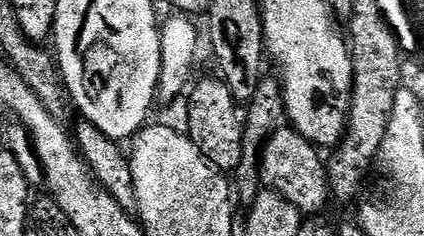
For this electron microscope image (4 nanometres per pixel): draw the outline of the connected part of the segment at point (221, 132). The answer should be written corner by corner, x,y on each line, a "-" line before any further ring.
209,76
206,80
201,80
197,85
192,85
191,91
188,93
187,99
189,102
189,131
187,133
190,140
195,142
195,146
209,160
210,164
222,174
236,173
239,162
243,158
243,116
237,109
239,104
233,99
233,92
225,83
224,79
217,76

